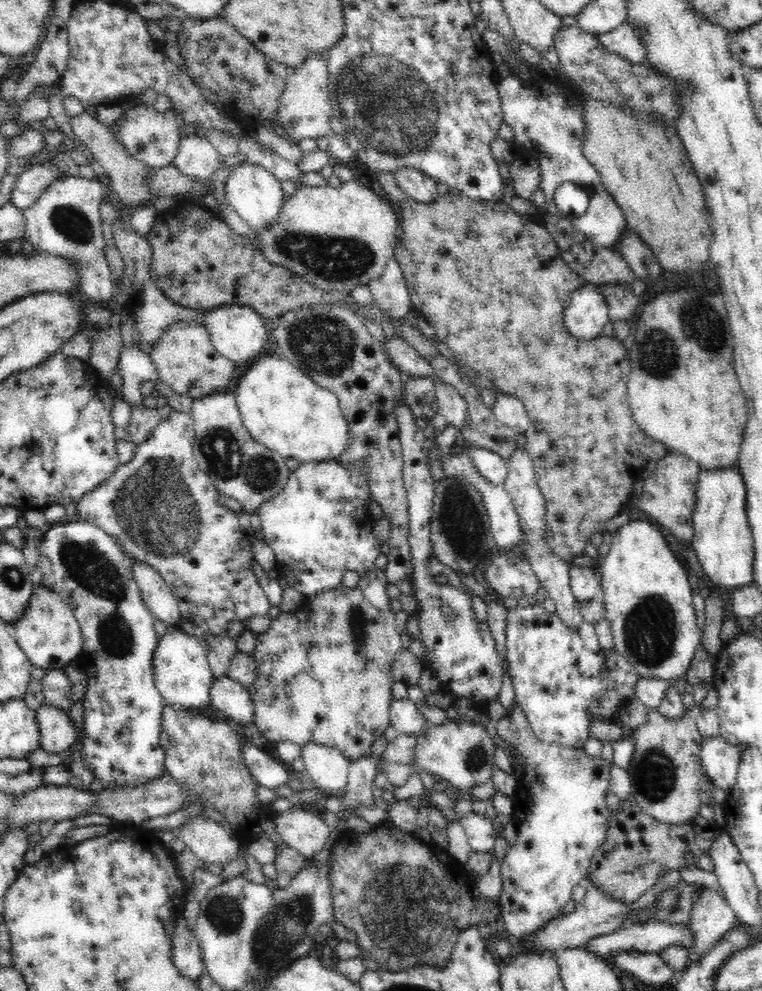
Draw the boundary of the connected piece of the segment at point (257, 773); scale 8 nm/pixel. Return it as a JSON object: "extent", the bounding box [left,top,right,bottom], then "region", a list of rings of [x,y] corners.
{"extent":[241,742,290,790],"region":[[[246,742],[241,746],[241,755],[248,772],[266,788],[274,790],[290,779],[283,764],[263,749]]]}

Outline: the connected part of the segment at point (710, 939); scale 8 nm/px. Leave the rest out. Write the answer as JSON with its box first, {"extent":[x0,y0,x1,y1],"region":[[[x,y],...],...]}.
{"extent":[690,889,736,957],"region":[[[702,889],[693,900],[693,910],[690,926],[695,946],[692,950],[702,957],[734,928],[736,916],[725,897],[714,889]]]}

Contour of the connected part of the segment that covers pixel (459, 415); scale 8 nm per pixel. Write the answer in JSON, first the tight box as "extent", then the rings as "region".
{"extent":[434,378,468,431],"region":[[[436,378],[434,381],[436,400],[439,404],[439,413],[445,416],[447,424],[452,424],[461,431],[468,420],[467,404],[462,395],[450,384]]]}

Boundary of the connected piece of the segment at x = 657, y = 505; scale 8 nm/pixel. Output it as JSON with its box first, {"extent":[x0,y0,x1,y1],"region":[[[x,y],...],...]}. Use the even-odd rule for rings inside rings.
{"extent":[628,451,701,545],"region":[[[668,451],[661,460],[654,474],[645,479],[641,496],[631,496],[628,508],[640,509],[644,517],[655,522],[672,540],[690,545],[694,536],[693,516],[696,508],[696,487],[701,469],[692,463],[686,455],[677,451]]]}

